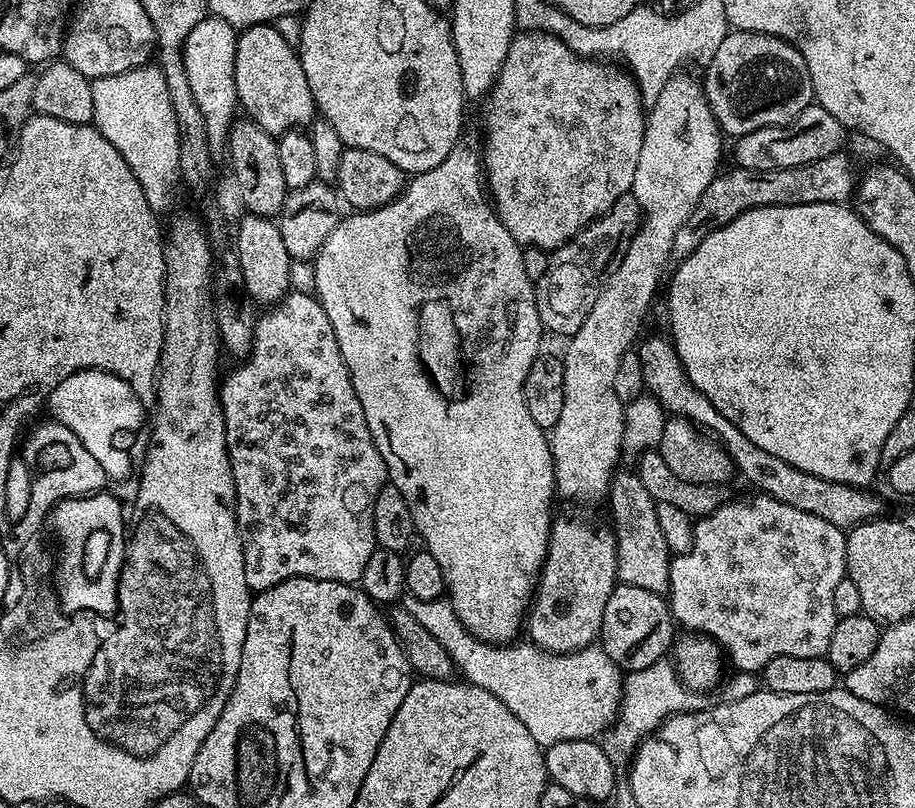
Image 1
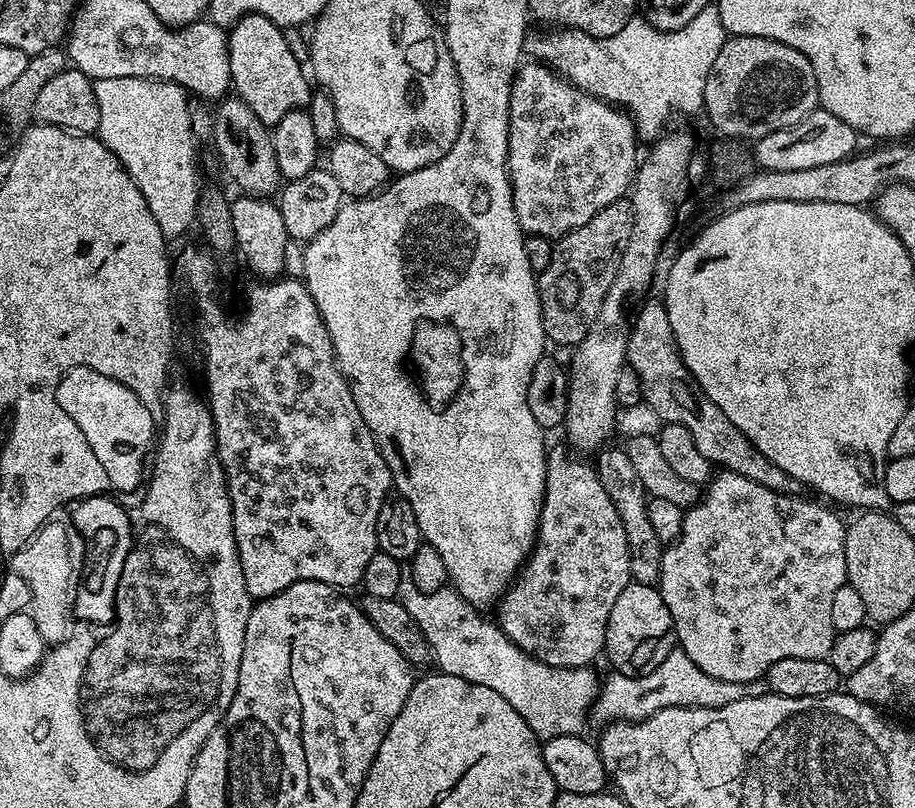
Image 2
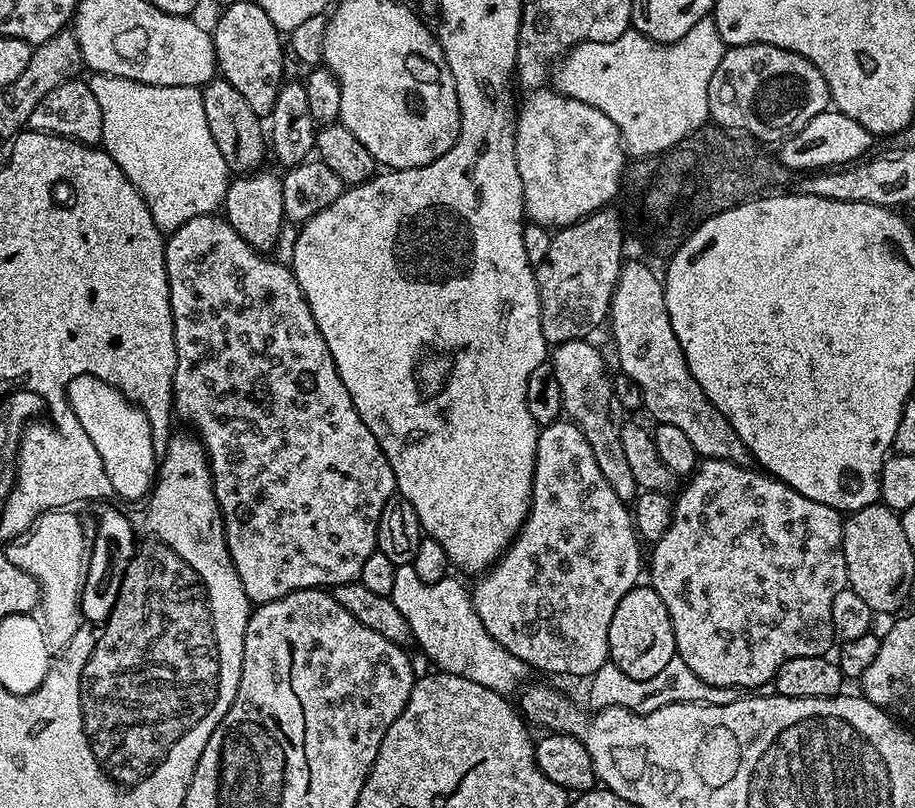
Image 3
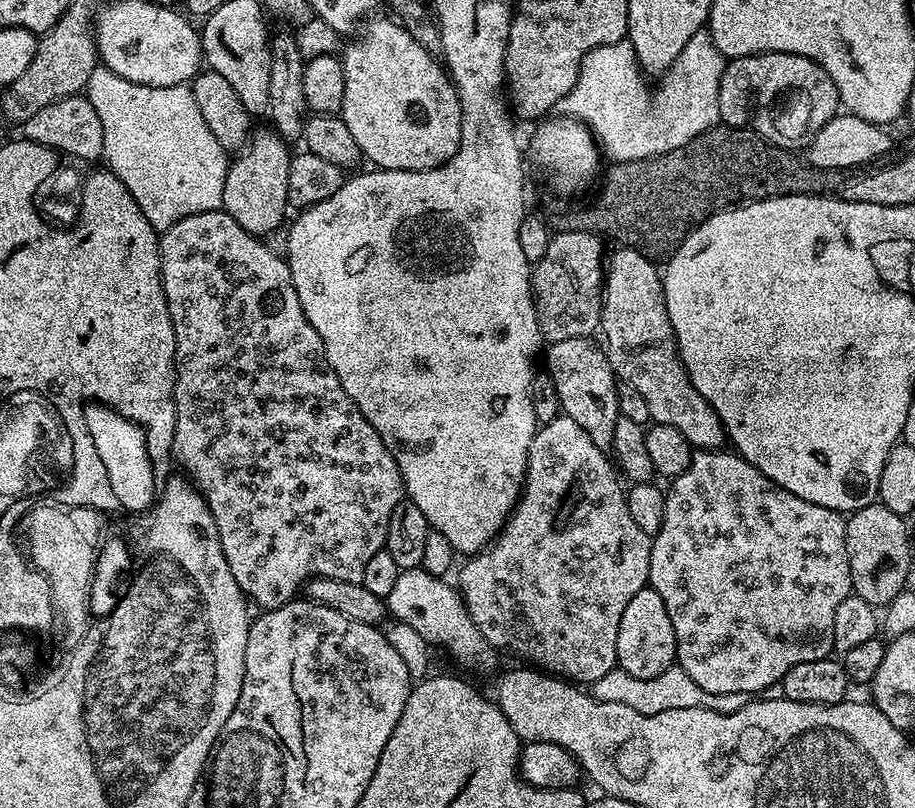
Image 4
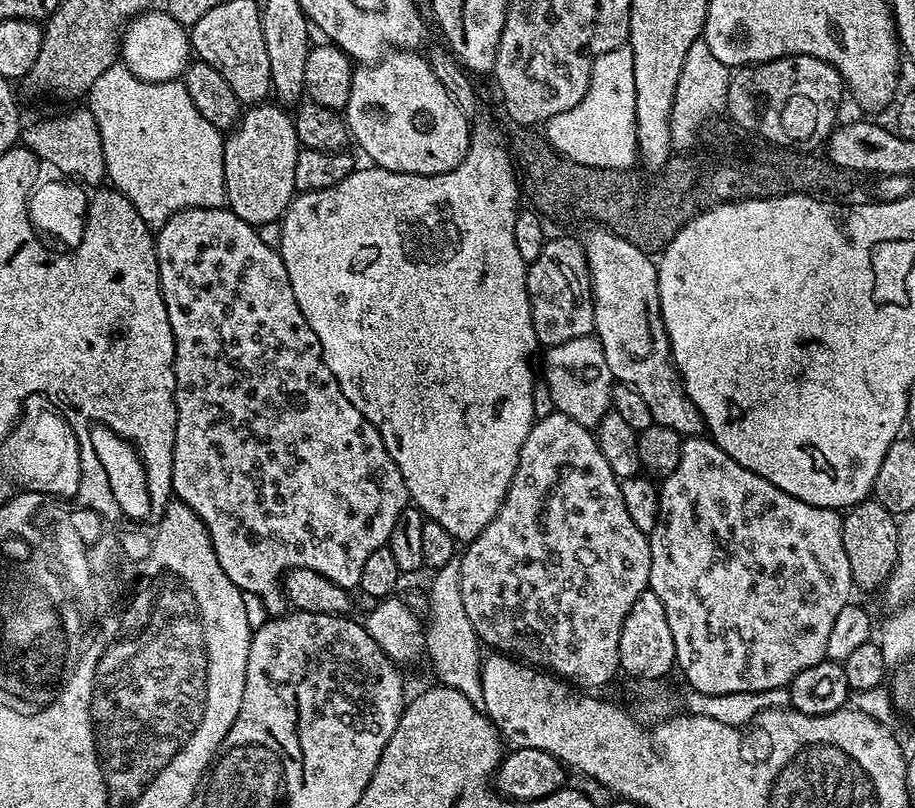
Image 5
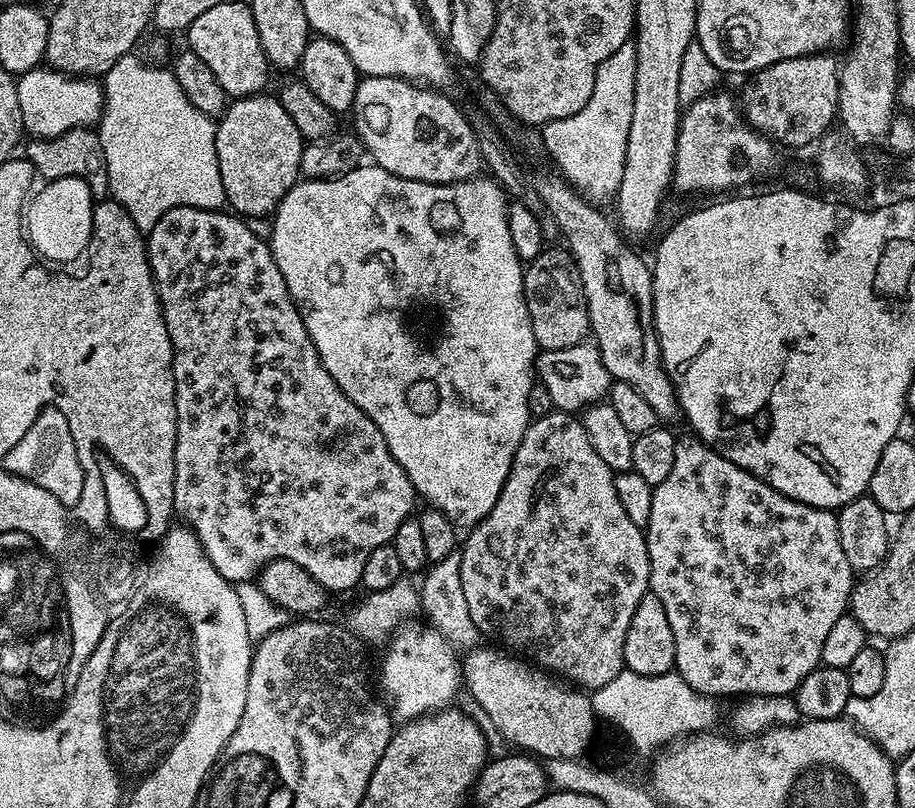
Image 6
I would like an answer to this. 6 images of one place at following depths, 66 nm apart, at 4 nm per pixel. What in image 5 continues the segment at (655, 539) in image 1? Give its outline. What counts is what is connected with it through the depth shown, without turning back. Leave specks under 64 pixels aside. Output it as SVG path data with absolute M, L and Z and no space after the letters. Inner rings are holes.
M595 335L583 336L560 343L543 354L542 378L550 387L556 411L566 414L579 425L595 429L605 414L611 411L612 385L616 382L610 374L600 340Z

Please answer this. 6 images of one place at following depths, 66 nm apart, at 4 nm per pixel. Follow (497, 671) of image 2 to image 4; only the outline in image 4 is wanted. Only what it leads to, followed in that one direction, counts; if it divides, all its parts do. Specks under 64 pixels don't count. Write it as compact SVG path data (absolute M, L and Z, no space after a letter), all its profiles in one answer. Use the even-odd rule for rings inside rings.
M406 568L398 574L394 590L386 597L386 608L397 621L413 627L422 634L424 643L437 649L446 648L464 664L481 664L488 668L492 664L493 649L484 635L474 626L464 597L455 587L448 585L447 579L432 576L423 568ZM437 644L437 645L436 645Z

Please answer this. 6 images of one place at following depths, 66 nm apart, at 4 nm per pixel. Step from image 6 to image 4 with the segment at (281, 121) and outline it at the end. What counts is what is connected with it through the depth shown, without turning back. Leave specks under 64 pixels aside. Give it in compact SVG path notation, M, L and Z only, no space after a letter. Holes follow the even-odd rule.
M275 130L267 131L253 131L243 151L229 163L226 186L222 190L223 211L228 212L242 230L261 238L285 223L284 211L290 208L286 182L290 182L290 162L293 158L293 153L288 152L289 141L282 139Z

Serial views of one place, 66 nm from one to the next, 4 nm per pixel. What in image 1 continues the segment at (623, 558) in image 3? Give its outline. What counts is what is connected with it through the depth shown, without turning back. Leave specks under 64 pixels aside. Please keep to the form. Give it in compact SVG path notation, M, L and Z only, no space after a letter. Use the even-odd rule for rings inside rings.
M557 515L552 522L548 553L536 594L526 613L526 636L546 652L577 652L599 637L602 610L618 583L616 533L580 516Z

